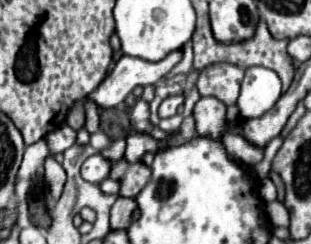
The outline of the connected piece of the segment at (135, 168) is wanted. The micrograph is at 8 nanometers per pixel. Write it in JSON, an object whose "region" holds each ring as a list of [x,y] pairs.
{"region":[[[142,162],[120,164],[120,168],[112,168],[110,172],[110,178],[120,182],[118,196],[126,196],[126,198],[134,198],[148,182],[148,176],[150,176],[150,168]]]}

